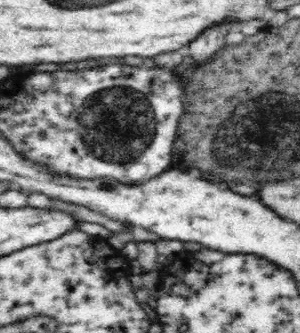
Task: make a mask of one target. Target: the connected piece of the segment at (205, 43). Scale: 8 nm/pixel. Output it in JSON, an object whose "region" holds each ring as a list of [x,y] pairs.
{"region":[[[223,21],[219,24],[209,25],[209,28],[206,28],[195,40],[192,40],[186,48],[186,53],[193,58],[195,66],[203,64],[218,50],[221,50],[229,30],[238,29],[239,24],[239,21]]]}

